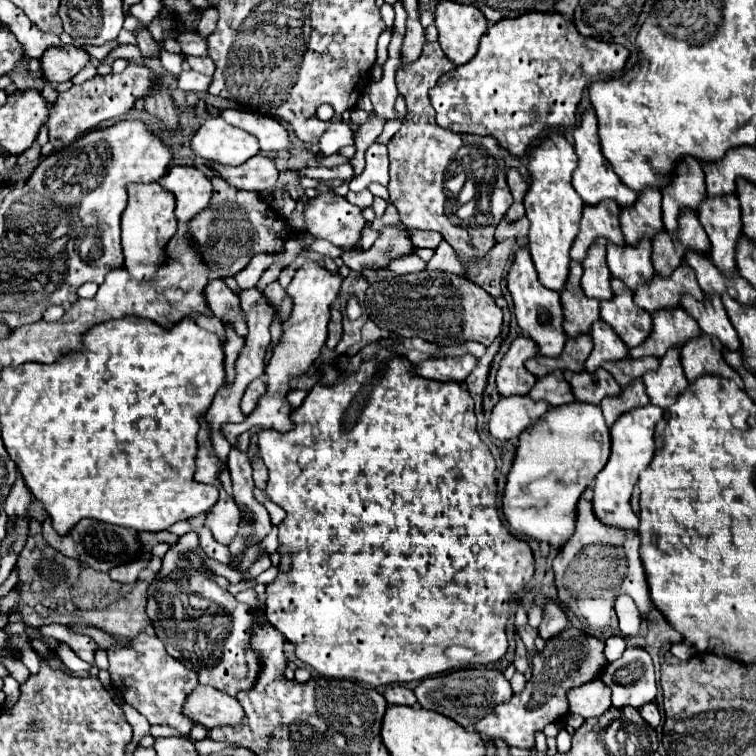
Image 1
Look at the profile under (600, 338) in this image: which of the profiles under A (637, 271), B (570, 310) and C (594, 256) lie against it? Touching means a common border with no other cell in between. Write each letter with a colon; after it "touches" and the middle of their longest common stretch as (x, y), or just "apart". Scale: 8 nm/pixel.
A: apart
B: touches (592, 324)
C: apart

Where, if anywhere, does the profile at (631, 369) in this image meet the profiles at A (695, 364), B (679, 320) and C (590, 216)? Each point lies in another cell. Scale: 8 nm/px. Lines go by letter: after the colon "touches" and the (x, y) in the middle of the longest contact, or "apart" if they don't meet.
A: apart
B: touches (643, 357)
C: apart

